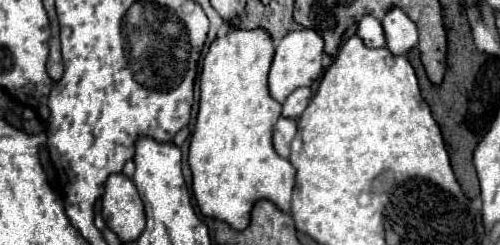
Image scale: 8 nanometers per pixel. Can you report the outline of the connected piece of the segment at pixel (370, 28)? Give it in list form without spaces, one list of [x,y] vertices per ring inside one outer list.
[[[365,16],[365,18],[359,22],[357,34],[363,38],[363,42],[365,42],[369,48],[383,48],[383,46],[387,46],[383,26],[381,26],[381,22],[375,20],[373,16]]]

